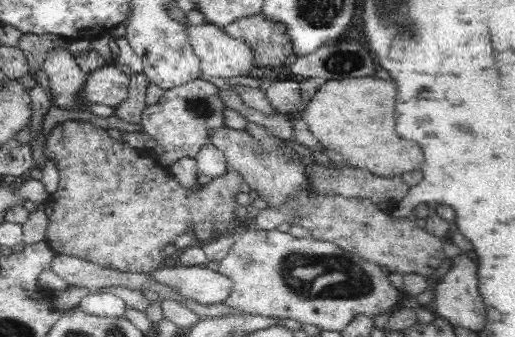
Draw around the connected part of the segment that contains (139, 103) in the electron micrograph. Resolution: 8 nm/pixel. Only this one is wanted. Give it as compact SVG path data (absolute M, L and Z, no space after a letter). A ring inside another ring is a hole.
M134 73L130 78L129 95L126 102L123 102L121 106L115 109L115 116L126 123L141 123L141 115L146 109L146 95L148 85L150 85L150 79L143 73Z

